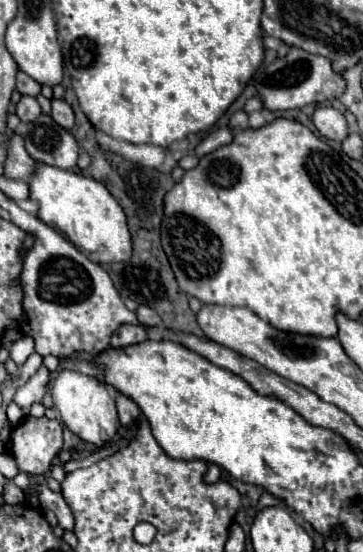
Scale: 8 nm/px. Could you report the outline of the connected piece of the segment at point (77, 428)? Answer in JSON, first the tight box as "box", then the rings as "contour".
{"box":[50,371,118,447],"contour":[[[62,371],[50,385],[50,393],[54,399],[54,407],[60,411],[64,425],[78,435],[82,441],[92,443],[96,447],[106,445],[118,431],[118,413],[114,405],[114,395],[106,389],[106,385],[90,375],[82,375],[76,371]]]}

